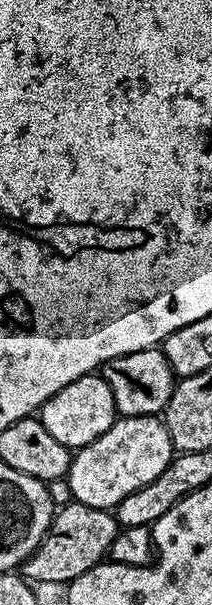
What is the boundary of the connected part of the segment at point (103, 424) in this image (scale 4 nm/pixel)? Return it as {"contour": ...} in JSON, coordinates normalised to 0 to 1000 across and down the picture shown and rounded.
{"contour":[[[458,615],[410,617],[406,621],[321,633],[245,660],[226,660],[189,678],[189,693],[208,706],[278,732],[302,732],[335,745],[392,742],[415,732],[472,726],[491,712],[524,709],[561,688],[547,666],[528,660],[528,646],[509,633]]]}

